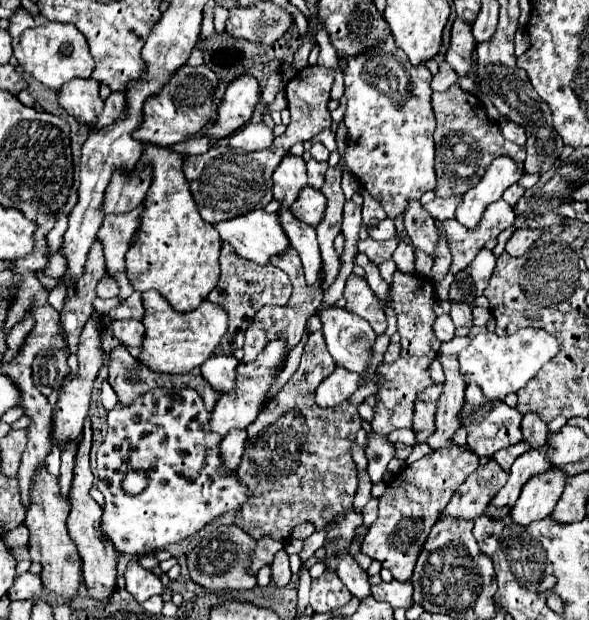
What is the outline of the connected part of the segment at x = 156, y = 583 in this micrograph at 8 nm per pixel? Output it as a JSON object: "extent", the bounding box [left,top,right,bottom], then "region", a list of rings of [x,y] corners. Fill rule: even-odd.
{"extent":[124,559,164,603],"region":[[[136,559],[130,561],[124,581],[126,581],[126,591],[132,593],[132,597],[138,603],[144,603],[152,595],[162,595],[162,591],[164,591],[162,581],[152,571],[144,569]]]}

